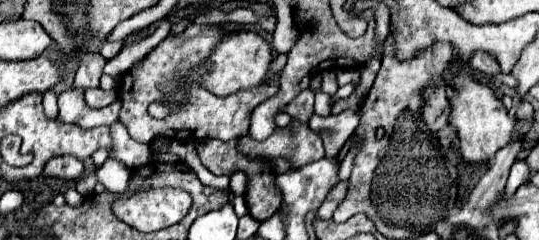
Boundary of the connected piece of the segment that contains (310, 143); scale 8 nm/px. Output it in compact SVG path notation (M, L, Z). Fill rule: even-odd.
M293 119L289 127L279 127L265 141L255 141L251 137L239 137L239 151L247 157L273 159L275 155L287 157L295 169L313 163L325 155L323 141L307 125Z

